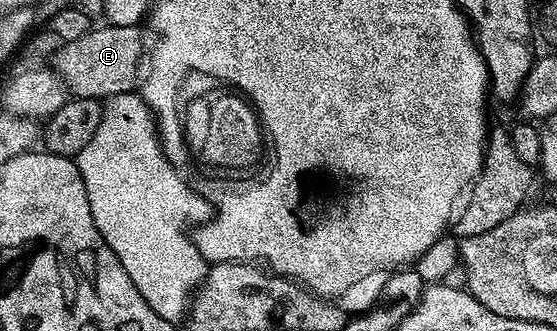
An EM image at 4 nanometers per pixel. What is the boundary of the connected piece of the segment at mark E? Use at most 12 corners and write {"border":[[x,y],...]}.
{"border":[[109,23],[62,45],[52,68],[74,97],[139,84],[143,30]]}

